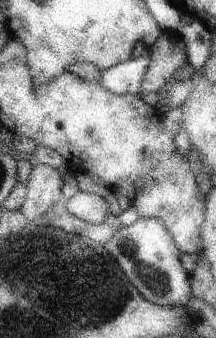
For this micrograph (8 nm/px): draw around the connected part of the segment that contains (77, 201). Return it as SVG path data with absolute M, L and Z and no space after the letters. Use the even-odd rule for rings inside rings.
M79 191L69 200L69 210L90 223L105 222L111 213L111 202L103 196Z

